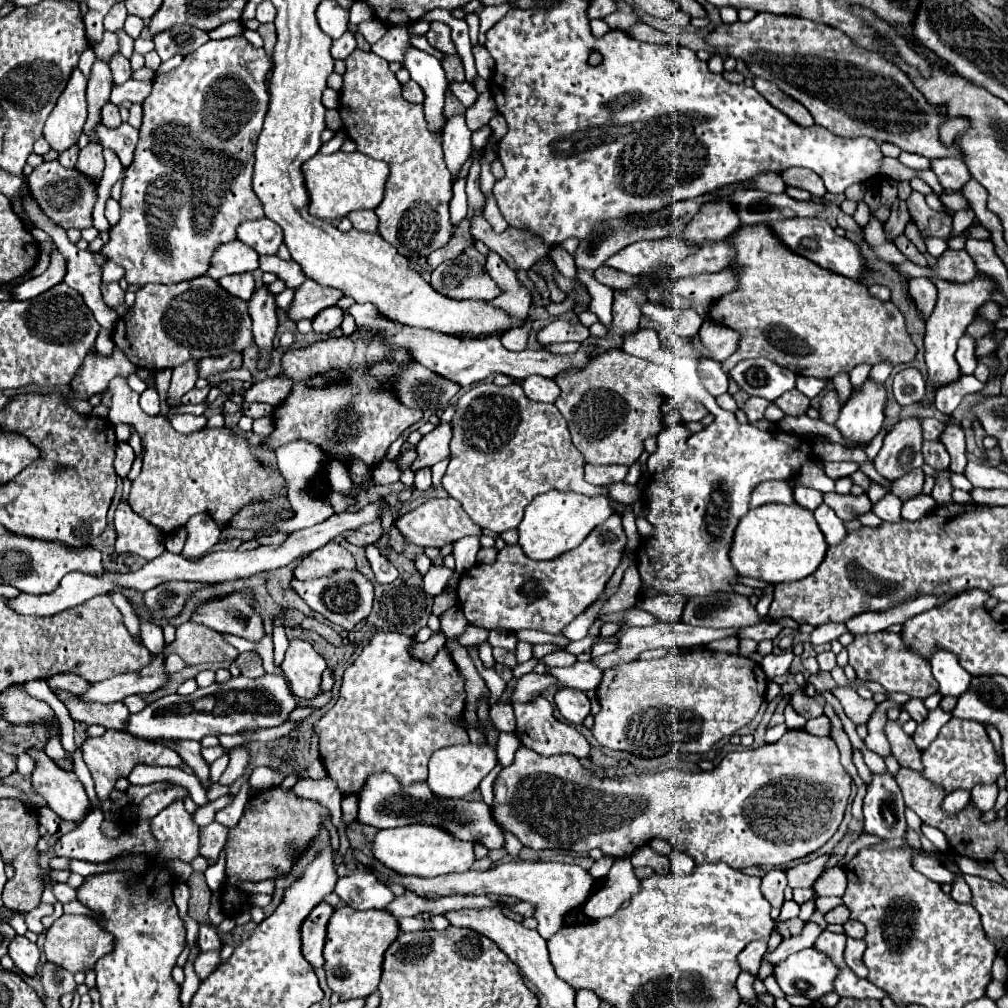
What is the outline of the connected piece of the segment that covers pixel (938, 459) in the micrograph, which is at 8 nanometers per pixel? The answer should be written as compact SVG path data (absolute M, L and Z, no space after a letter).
M925 441L923 443L923 457L925 463L931 465L935 471L949 469L949 455L941 441Z

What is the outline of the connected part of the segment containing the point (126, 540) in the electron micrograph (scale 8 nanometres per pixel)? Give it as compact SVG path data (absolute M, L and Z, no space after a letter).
M121 501L115 511L115 531L117 543L115 551L135 553L147 561L159 557L165 551L167 533L143 519L129 507L129 501Z

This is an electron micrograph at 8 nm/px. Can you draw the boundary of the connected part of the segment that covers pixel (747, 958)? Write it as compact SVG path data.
M765 941L749 943L749 947L745 947L745 949L739 953L739 957L737 957L737 963L739 963L741 971L747 971L747 973L751 973L753 977L757 977L759 963L761 963L761 957L763 957L765 951L767 951L767 943L765 943Z

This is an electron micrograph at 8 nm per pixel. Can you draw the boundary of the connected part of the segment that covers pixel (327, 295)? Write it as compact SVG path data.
M307 279L297 291L293 305L289 309L291 319L313 319L321 309L335 305L341 297L345 297L343 291L333 289L333 287L323 287L315 283L313 279Z

